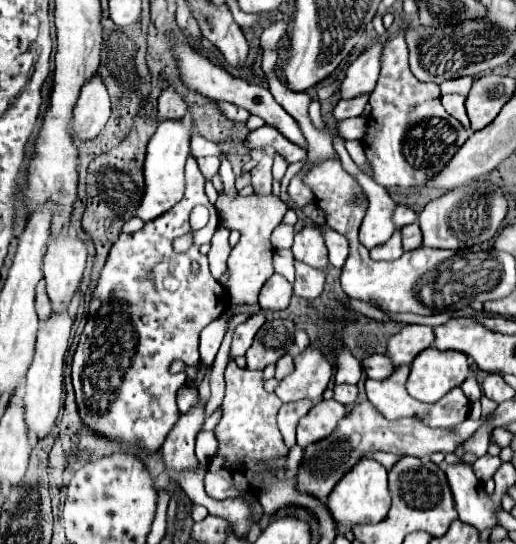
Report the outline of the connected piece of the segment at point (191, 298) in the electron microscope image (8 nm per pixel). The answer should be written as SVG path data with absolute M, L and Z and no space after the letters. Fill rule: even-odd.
M194 157L186 161L186 195L180 205L174 205L168 213L144 223L144 227L130 235L120 235L112 245L106 265L100 273L98 285L92 293L88 321L80 335L78 349L72 361L72 383L76 391L76 403L82 417L82 423L90 429L106 435L108 439L140 445L148 451L156 451L162 447L164 437L178 421L180 411L176 407L176 391L186 385L186 373L170 373L170 365L180 359L186 367L200 363L198 355L198 335L210 325L216 317L220 317L228 309L228 293L226 289L212 279L208 271L208 259L200 253L202 243L210 243L218 221L216 207L208 201L204 193L204 175L198 169ZM196 205L206 205L210 209L210 221L206 227L192 231L190 227L190 211ZM182 235L192 235L194 243L186 253L176 253L172 241ZM192 261L198 261L198 273L192 273Z

